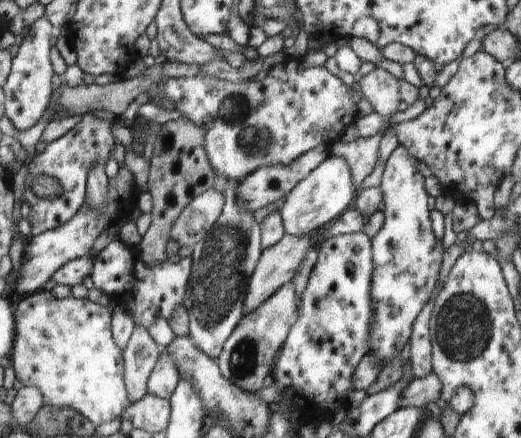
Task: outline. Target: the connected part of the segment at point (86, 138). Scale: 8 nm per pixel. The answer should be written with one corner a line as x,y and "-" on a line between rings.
92,113
85,114
65,136
47,144
47,148
31,160
29,164
31,176
35,178
37,175
45,174
57,178
57,182
63,188
63,194
57,200
44,201
33,194
31,187
25,190
24,200
30,205
28,216
31,225
30,237
62,227
78,215
83,204
87,204
91,168
94,168
95,164
103,164
104,161
111,160
111,152
115,152
115,145
120,144
115,142
115,122
119,122
118,119
111,122
97,118

